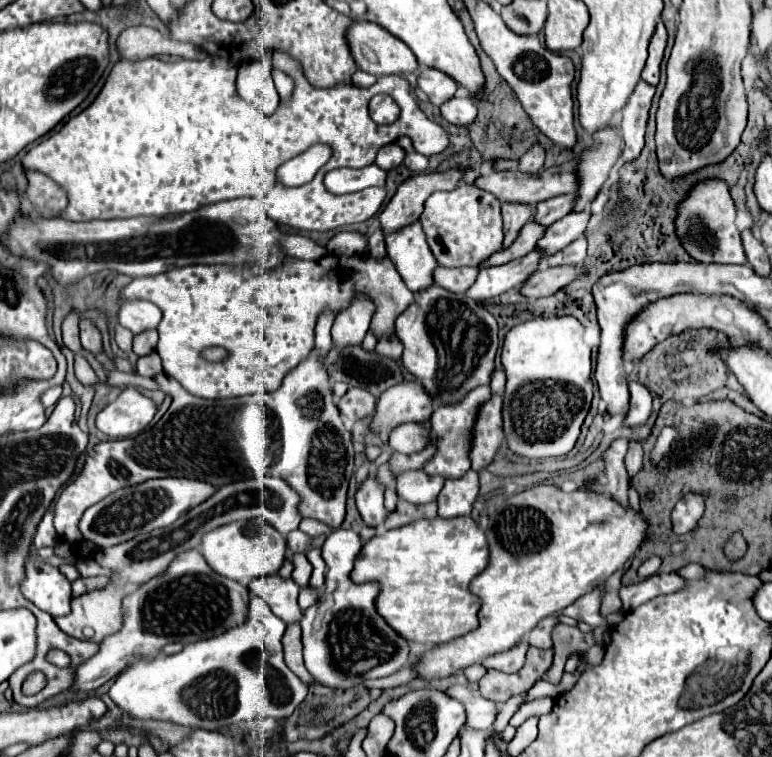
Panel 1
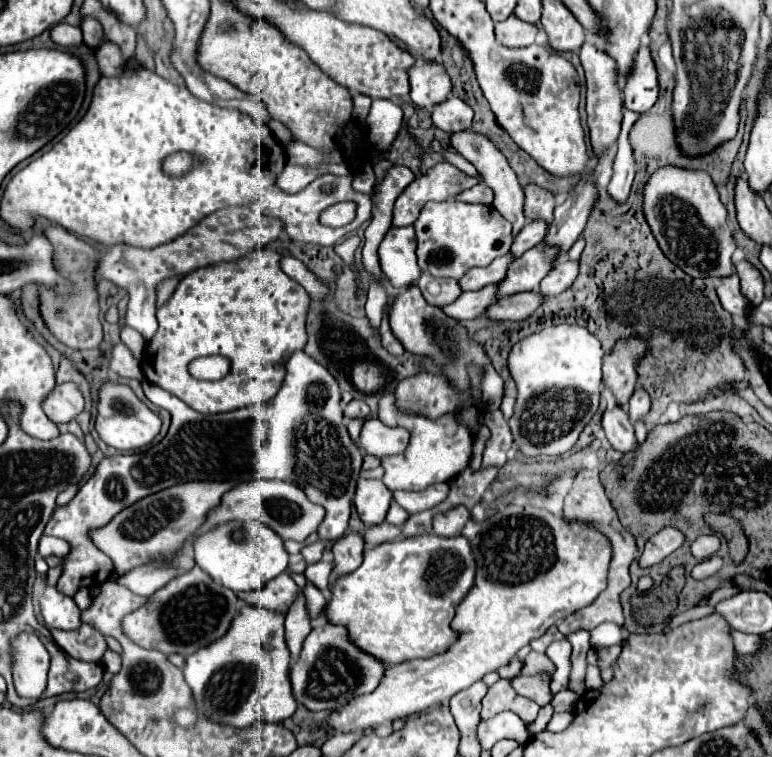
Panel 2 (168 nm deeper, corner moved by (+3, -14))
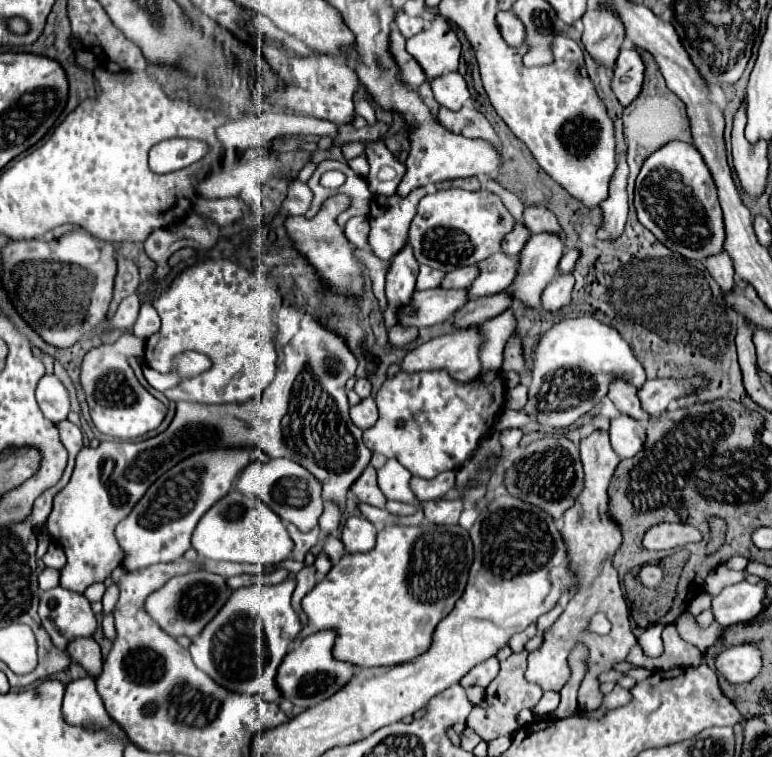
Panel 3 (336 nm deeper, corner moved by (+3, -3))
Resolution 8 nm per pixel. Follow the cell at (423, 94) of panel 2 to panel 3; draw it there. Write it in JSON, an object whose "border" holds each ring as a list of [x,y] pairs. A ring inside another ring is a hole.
{"border":[[[436,15],[430,27],[408,39],[406,49],[422,65],[428,79],[458,69],[460,39],[446,17]]]}

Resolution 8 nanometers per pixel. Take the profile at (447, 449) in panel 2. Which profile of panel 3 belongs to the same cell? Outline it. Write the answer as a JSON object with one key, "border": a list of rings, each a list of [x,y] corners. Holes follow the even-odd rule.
{"border":[[[436,369],[436,371],[416,371],[416,373],[404,373],[400,371],[396,377],[384,381],[382,389],[376,395],[380,419],[372,429],[364,431],[364,445],[370,451],[382,453],[388,459],[394,457],[398,463],[402,463],[412,475],[432,479],[442,471],[458,469],[474,451],[478,449],[480,441],[492,431],[490,427],[496,421],[496,415],[506,403],[506,387],[504,377],[498,369],[480,373],[472,383],[460,383],[456,381],[448,371]],[[398,419],[404,419],[402,425],[398,425]]]}

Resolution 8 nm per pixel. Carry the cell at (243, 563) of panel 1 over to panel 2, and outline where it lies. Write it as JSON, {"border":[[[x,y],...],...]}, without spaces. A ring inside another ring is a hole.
{"border":[[[260,522],[246,526],[244,532],[236,532],[232,524],[224,524],[198,536],[198,540],[194,540],[194,558],[196,564],[212,576],[212,580],[234,592],[258,590],[288,568],[288,552],[284,550],[282,538]]]}

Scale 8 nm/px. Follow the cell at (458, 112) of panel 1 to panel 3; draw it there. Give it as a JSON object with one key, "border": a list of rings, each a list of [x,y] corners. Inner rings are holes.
{"border":[[[458,71],[448,73],[448,75],[440,75],[440,77],[432,79],[430,85],[432,85],[436,101],[452,111],[458,111],[470,97],[466,81]]]}

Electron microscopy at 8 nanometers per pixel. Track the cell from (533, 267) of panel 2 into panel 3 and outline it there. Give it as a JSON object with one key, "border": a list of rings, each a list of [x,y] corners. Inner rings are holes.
{"border":[[[500,251],[480,261],[478,269],[480,273],[476,281],[472,281],[472,285],[468,287],[468,297],[486,297],[486,295],[496,295],[506,291],[516,277],[518,259],[508,257]]]}

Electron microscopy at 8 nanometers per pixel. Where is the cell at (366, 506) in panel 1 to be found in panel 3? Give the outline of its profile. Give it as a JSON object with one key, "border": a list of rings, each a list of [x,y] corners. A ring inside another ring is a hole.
{"border":[[[368,465],[364,469],[364,473],[352,483],[350,489],[354,491],[354,495],[362,503],[368,503],[368,505],[374,505],[374,507],[384,507],[386,505],[386,497],[384,497],[384,493],[378,487],[376,469],[372,465]]]}

